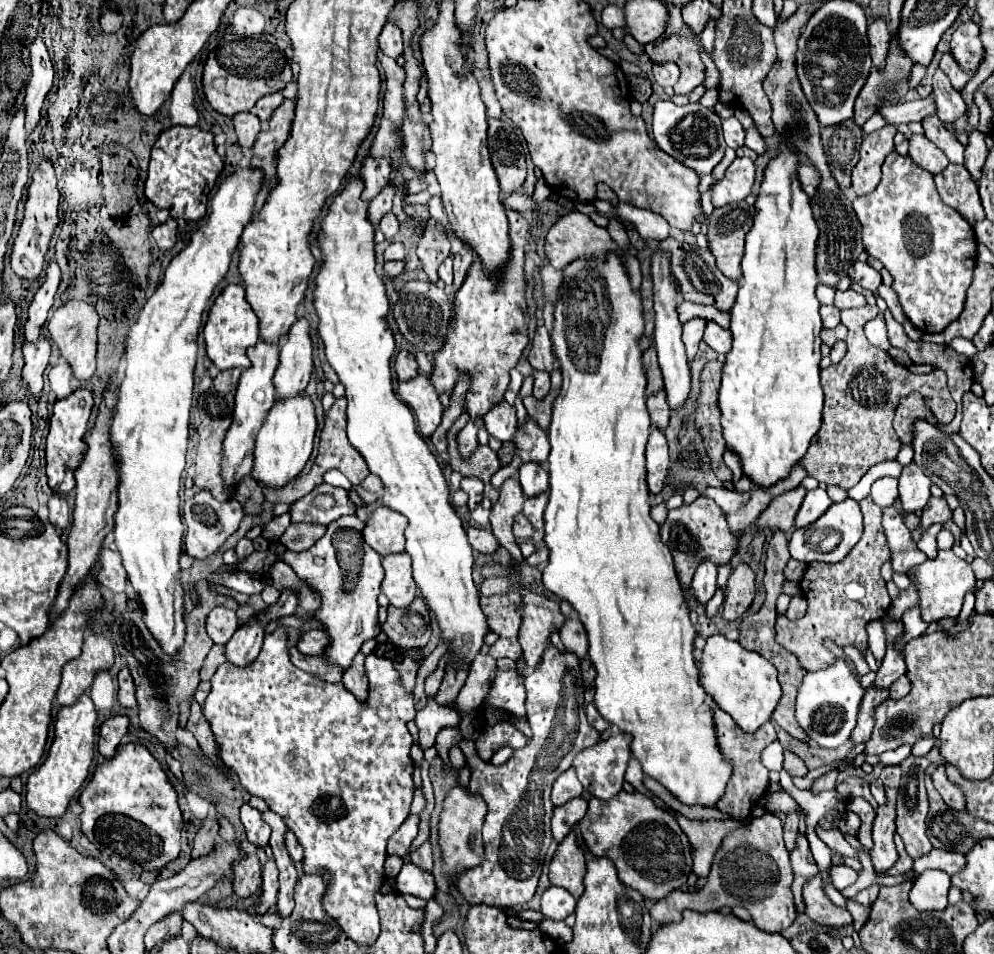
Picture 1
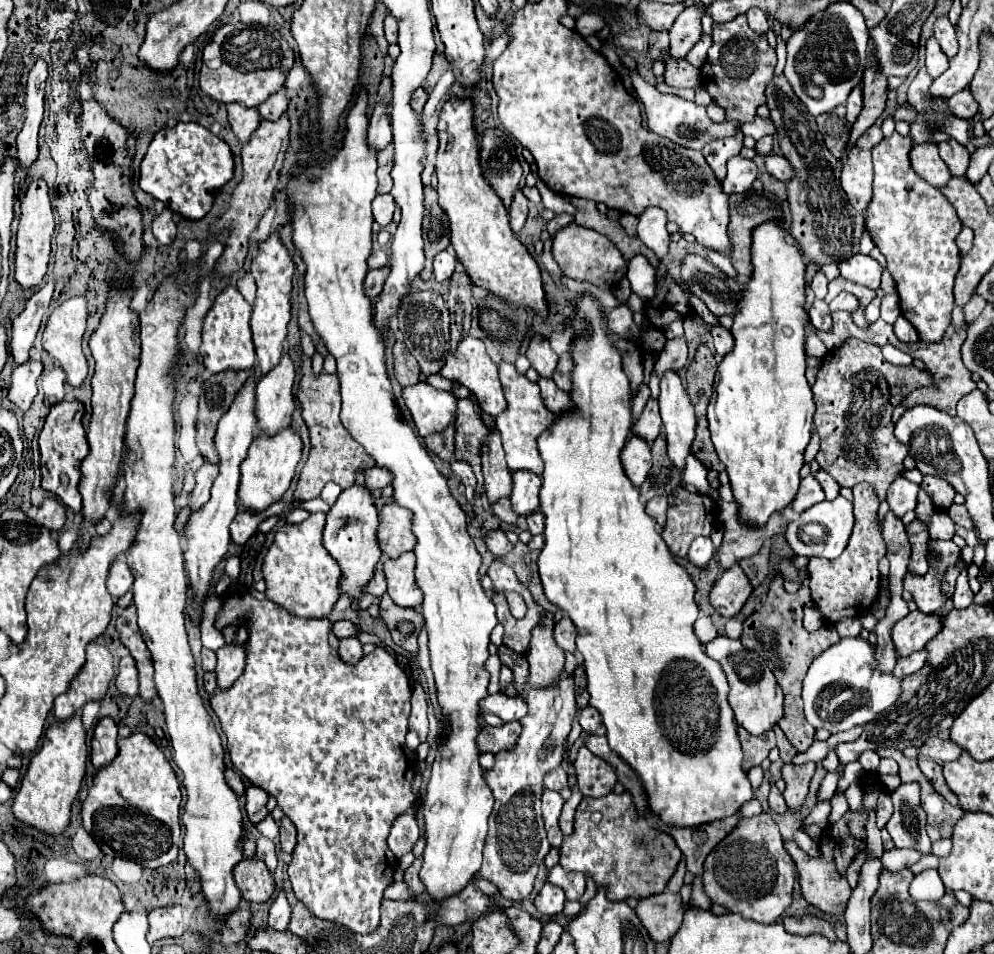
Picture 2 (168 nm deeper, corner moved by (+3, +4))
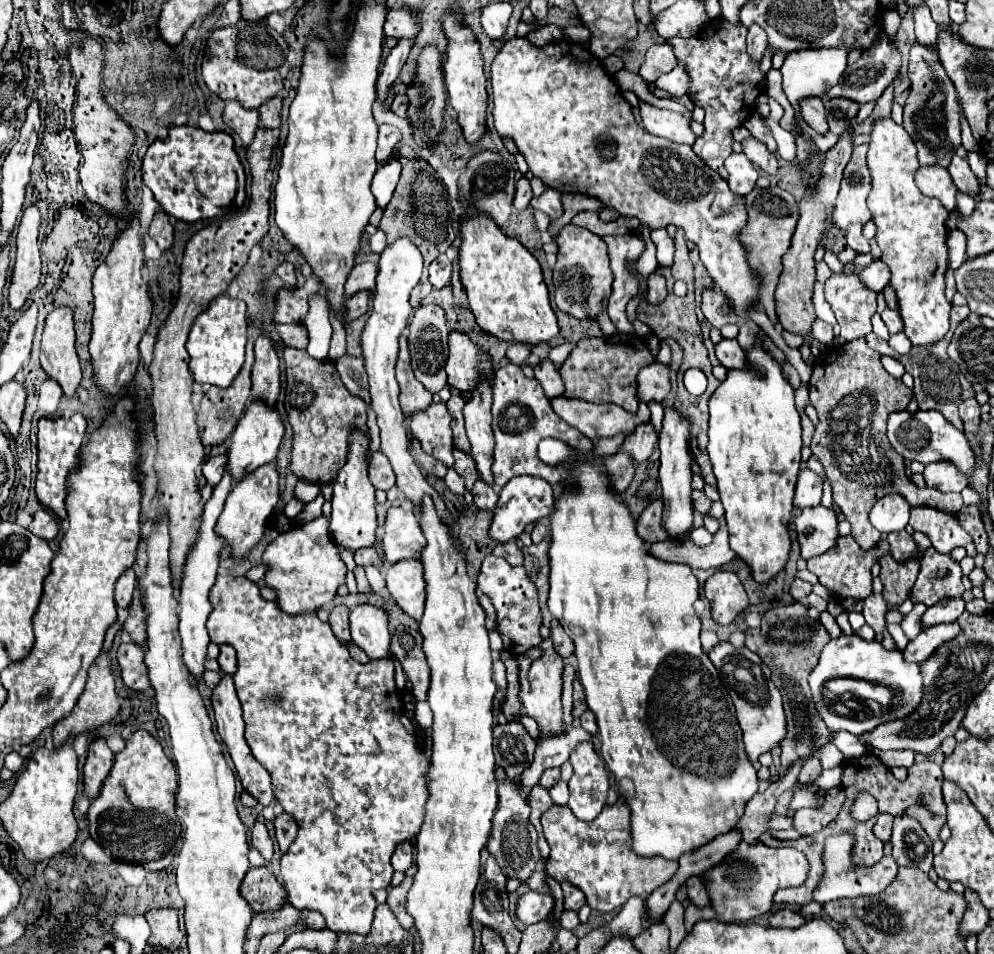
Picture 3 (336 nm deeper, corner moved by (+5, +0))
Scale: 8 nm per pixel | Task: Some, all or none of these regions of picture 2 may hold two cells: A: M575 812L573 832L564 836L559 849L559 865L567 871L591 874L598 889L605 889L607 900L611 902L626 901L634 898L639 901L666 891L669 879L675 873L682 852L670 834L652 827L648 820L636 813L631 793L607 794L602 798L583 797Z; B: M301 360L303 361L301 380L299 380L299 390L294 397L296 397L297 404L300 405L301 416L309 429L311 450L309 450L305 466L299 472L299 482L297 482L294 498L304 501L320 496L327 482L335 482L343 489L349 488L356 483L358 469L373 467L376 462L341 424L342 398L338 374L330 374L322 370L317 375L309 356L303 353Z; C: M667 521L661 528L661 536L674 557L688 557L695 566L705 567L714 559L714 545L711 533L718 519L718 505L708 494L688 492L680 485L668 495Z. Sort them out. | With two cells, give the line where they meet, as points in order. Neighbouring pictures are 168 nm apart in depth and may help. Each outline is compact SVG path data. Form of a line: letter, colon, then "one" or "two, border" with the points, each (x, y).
A: one
B: one
C: two, border (710, 537), (698, 536), (689, 545), (686, 553), (687, 556)

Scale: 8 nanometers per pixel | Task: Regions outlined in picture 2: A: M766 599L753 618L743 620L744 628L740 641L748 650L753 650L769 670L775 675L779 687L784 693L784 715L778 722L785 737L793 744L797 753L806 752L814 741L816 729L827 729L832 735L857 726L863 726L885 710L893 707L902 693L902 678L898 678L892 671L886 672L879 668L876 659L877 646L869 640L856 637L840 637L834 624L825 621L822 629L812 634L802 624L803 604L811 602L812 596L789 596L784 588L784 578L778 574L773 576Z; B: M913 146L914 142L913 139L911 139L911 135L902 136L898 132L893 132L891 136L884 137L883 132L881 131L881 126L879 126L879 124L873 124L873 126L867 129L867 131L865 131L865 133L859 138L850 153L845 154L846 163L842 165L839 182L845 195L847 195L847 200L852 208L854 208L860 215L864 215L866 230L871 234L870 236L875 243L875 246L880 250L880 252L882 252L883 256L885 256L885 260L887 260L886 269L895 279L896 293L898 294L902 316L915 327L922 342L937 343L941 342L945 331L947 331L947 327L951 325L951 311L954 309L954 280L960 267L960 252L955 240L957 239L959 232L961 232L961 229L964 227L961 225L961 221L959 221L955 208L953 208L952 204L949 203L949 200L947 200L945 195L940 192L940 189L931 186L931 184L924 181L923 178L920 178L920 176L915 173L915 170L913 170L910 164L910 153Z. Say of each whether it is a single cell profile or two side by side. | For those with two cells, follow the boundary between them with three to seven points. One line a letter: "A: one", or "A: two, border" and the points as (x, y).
A: two, border (840, 637), (812, 661), (801, 685), (803, 713), (815, 729)
B: two, border (883, 136), (870, 150), (873, 177), (871, 199), (865, 210), (865, 215)

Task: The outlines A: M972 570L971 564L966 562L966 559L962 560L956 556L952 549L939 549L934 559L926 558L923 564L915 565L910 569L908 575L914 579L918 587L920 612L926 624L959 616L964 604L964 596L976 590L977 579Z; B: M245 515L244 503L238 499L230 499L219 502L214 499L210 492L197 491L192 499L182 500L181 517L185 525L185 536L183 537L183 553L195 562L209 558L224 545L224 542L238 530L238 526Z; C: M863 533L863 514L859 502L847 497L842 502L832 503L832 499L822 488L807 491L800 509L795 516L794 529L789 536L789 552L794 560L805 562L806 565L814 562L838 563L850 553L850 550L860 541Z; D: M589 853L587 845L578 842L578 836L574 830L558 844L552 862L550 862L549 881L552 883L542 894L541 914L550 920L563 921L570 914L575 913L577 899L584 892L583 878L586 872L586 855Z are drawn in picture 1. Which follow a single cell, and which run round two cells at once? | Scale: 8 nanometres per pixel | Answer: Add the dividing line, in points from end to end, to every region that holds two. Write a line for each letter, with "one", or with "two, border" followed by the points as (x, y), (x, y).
A: one
B: one
C: two, border (833, 503), (811, 523), (805, 527), (794, 529)
D: two, border (552, 885), (563, 887), (577, 898)

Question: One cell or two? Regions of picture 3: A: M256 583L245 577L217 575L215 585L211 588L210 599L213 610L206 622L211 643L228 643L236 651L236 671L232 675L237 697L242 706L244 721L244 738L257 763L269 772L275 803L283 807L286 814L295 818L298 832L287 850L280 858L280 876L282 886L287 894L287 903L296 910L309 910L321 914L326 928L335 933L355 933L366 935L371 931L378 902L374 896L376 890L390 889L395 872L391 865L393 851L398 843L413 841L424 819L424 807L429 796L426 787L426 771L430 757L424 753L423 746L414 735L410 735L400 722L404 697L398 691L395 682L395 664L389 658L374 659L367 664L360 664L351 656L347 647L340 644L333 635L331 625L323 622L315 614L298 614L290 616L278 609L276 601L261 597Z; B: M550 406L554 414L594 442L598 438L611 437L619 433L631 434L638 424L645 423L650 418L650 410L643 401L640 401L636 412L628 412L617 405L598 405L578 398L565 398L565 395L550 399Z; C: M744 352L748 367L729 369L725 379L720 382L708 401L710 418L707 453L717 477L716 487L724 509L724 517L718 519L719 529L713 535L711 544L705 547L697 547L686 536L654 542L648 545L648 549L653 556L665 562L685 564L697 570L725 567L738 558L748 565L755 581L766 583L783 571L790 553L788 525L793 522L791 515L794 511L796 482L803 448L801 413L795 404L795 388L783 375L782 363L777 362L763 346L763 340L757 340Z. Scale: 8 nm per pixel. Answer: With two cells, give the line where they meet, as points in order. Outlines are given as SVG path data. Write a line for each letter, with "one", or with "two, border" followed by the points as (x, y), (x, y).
A: one
B: one
C: two, border (724, 517), (729, 545), (737, 557)

